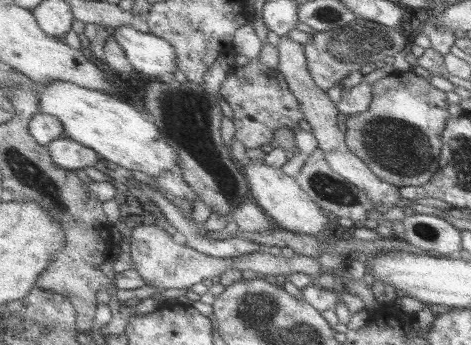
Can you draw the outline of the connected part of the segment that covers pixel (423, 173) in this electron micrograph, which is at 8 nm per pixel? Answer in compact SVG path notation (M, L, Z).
M400 71L394 74L389 74L387 77L380 79L374 83L374 98L371 105L371 108L366 113L360 113L360 115L352 115L352 117L347 118L347 144L350 147L350 150L354 152L357 156L360 156L364 160L370 169L384 182L394 184L400 188L404 186L423 186L427 183L433 181L435 176L438 173L438 170L441 169L441 164L438 162L440 160L440 154L442 149L442 131L445 130L446 122L449 121L449 105L447 102L446 93L442 90L438 90L432 82L430 82L430 76L424 77L416 74L416 72L410 71Z

